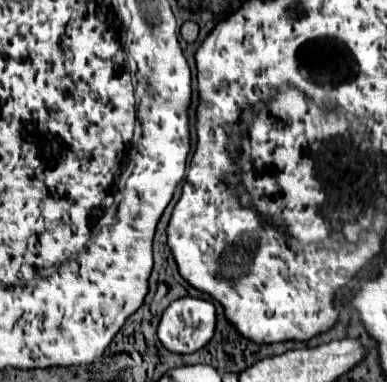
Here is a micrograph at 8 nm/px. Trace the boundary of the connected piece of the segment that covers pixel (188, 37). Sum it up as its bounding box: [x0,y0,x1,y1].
[180,22,198,42]

